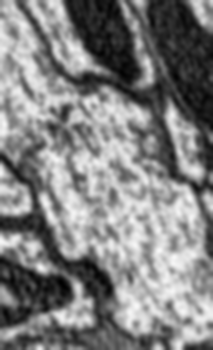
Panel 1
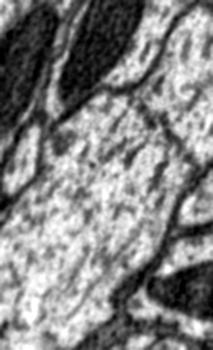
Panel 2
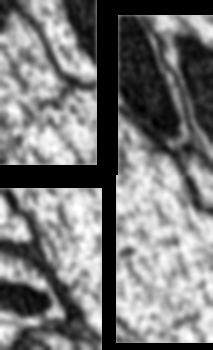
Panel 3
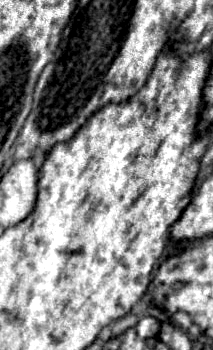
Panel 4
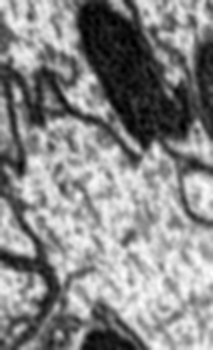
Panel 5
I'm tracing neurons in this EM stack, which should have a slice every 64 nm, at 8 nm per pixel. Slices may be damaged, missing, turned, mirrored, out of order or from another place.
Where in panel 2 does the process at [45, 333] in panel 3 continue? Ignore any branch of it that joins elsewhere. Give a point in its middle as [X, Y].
[136, 342]

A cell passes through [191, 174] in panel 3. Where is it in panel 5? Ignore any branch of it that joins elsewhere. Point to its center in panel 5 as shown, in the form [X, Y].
[204, 193]

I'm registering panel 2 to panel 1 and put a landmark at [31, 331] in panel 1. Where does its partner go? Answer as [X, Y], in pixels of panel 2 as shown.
[181, 331]

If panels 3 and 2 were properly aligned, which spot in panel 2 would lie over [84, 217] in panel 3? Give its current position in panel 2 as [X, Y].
[123, 205]

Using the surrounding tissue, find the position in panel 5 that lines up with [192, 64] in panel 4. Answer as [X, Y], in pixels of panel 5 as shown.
[14, 75]

